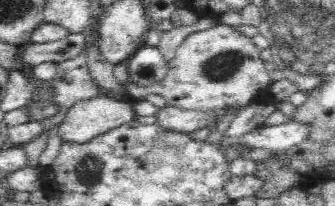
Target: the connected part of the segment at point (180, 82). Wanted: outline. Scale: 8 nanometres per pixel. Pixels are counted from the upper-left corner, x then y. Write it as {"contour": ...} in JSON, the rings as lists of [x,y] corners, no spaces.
{"contour":[[[215,23],[206,29],[191,31],[191,34],[188,34],[175,56],[168,61],[167,72],[159,82],[145,86],[128,79],[123,85],[126,94],[135,99],[145,99],[148,94],[158,94],[166,100],[167,105],[181,109],[211,109],[222,116],[223,108],[228,106],[236,106],[240,109],[245,105],[255,103],[261,90],[266,90],[271,83],[270,74],[261,56],[261,49],[257,47],[252,38],[239,31],[237,27]]]}

